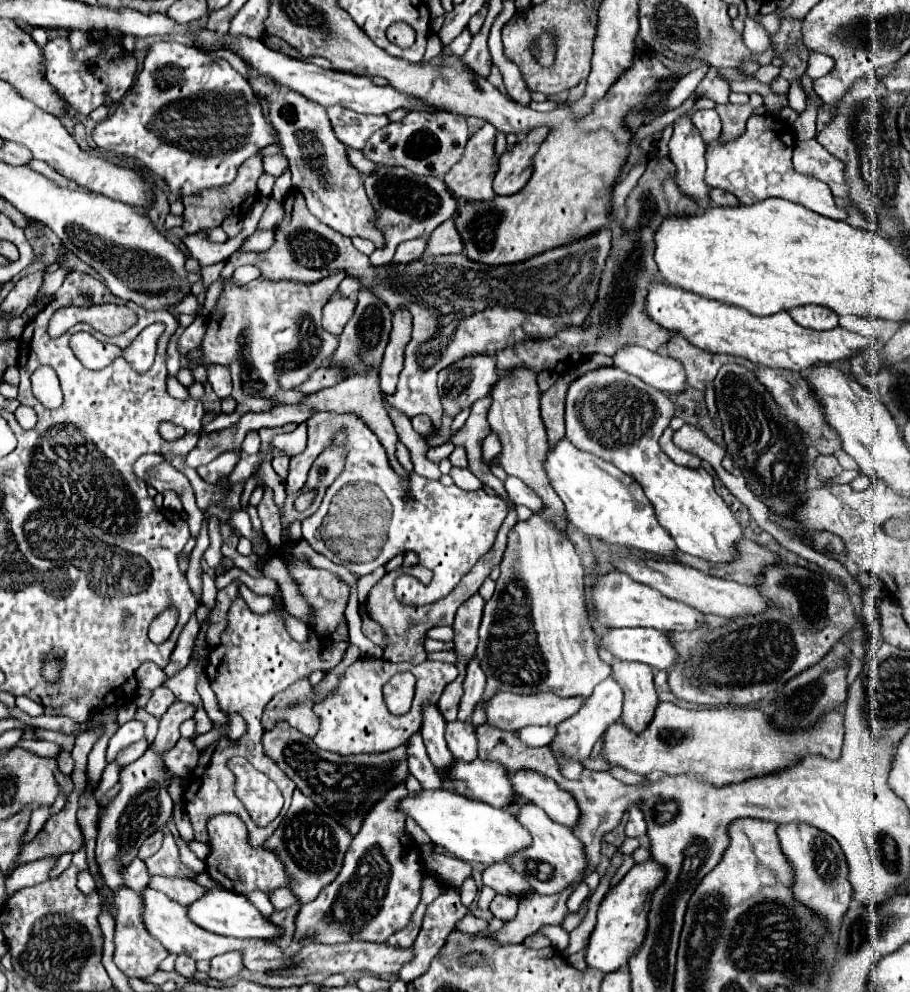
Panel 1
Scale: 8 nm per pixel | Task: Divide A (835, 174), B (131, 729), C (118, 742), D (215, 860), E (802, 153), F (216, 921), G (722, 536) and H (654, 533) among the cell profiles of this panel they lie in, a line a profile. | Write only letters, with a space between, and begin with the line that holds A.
A E
B C
D
F
G
H

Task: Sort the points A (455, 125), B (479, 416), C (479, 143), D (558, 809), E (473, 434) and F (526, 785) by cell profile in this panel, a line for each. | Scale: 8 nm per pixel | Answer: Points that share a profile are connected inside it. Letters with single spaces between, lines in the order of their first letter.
A
B E
C
D F

